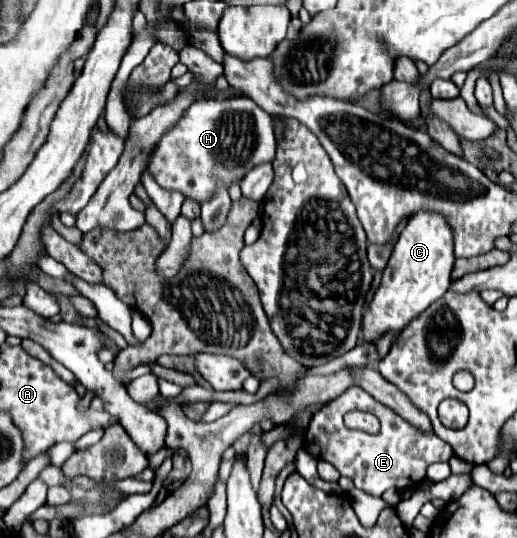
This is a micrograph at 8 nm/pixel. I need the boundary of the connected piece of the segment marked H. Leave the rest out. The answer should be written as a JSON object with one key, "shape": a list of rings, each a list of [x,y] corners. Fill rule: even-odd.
{"shape":[[[249,98],[199,100],[183,114],[181,122],[161,138],[147,168],[161,188],[177,190],[185,194],[185,198],[203,202],[211,198],[217,180],[225,186],[239,182],[253,166],[271,162],[275,148],[273,118]]]}

